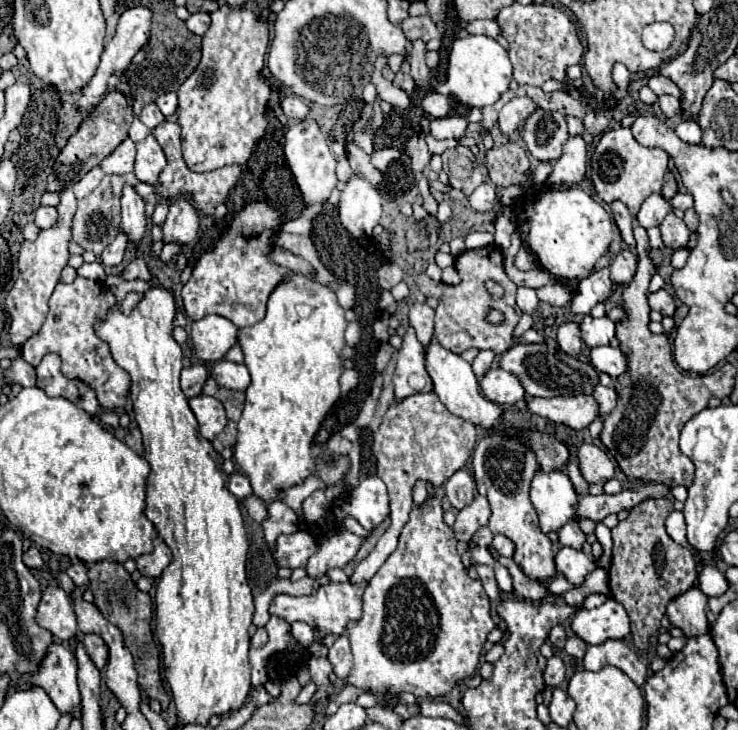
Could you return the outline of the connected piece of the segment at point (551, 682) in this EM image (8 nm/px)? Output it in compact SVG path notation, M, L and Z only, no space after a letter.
M551 656L547 660L547 666L543 670L543 680L545 680L545 686L559 686L559 684L563 684L563 680L565 680L565 664L563 664L561 658Z

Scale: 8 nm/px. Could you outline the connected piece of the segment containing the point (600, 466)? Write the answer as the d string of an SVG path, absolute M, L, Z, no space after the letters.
M581 444L577 450L577 460L581 474L589 484L605 484L615 476L611 458L595 444Z

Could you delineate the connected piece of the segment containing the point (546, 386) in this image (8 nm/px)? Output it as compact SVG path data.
M513 344L505 354L501 354L499 366L507 372L513 372L521 378L527 396L575 396L575 394L591 394L599 384L599 372L579 358L573 358L559 348L549 350L547 344Z

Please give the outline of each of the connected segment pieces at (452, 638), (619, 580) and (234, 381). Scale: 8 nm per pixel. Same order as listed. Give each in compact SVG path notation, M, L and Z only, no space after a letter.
M429 496L421 506L413 506L411 518L401 530L399 544L397 544L395 552L385 560L385 564L377 570L377 574L369 580L369 584L365 588L365 594L363 594L363 616L359 620L351 620L349 628L345 630L347 638L351 640L351 650L353 650L353 672L347 678L349 684L355 684L357 688L367 688L371 692L393 690L393 692L411 692L417 698L437 698L437 696L445 696L457 682L463 682L465 678L471 678L477 672L479 658L481 658L481 648L483 648L483 644L487 640L487 634L495 628L495 622L491 618L491 602L489 602L481 582L469 578L469 570L463 566L455 544L457 544L457 540L455 540L453 530L443 522L441 498Z
M647 500L637 504L629 516L611 528L613 538L613 558L609 568L609 588L611 598L625 606L631 620L633 644L639 650L649 648L653 634L661 630L661 618L667 604L679 594L693 588L695 556L681 544L673 542L665 532L665 520L673 512L671 500Z
M229 360L215 362L211 366L211 376L215 378L219 386L229 388L229 390L247 390L251 382L249 370L245 368L245 364L233 364Z

